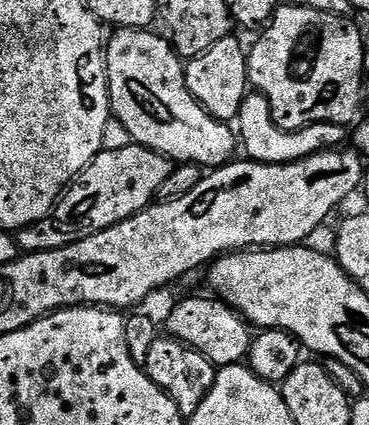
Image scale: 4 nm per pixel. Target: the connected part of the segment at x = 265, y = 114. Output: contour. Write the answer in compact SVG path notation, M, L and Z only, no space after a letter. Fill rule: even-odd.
M249 94L240 104L238 117L238 140L251 159L262 164L289 164L295 160L304 160L315 152L335 149L346 140L346 128L343 124L311 124L308 128L300 128L296 132L282 130L274 122L270 106L266 98L259 94Z

